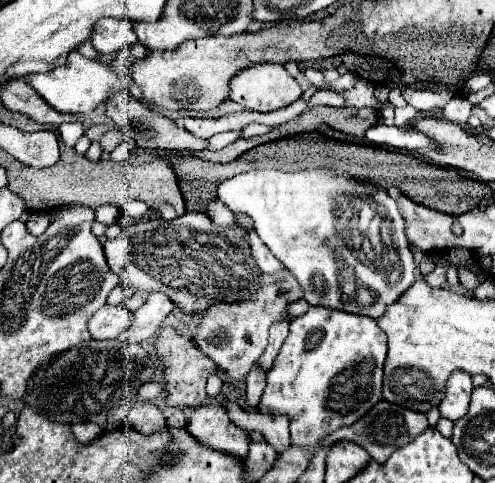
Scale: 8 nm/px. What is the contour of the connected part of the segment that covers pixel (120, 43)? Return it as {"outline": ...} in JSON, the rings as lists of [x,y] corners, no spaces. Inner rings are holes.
{"outline":[[[107,18],[99,20],[91,42],[101,54],[117,54],[121,50],[131,50],[131,46],[137,42],[137,34],[133,24],[129,24],[127,20]]]}

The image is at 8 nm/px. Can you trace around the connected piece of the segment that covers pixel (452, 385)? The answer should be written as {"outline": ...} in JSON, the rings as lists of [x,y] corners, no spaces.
{"outline":[[[453,372],[451,380],[447,380],[447,392],[443,402],[439,404],[439,412],[443,418],[457,422],[461,420],[469,410],[473,384],[471,378],[465,372]]]}

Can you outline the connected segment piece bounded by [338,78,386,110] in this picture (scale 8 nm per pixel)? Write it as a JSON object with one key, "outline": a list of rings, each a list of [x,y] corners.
{"outline":[[[360,78],[357,82],[357,88],[356,86],[343,91],[338,92],[345,98],[345,102],[347,102],[347,106],[351,107],[370,107],[375,110],[380,110],[386,103],[380,103],[375,97],[374,97],[374,85],[371,84],[368,80],[363,80]]]}

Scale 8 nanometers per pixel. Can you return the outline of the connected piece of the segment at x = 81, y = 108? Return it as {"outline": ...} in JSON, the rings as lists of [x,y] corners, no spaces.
{"outline":[[[77,50],[71,52],[71,56],[67,58],[67,64],[63,68],[55,68],[51,72],[43,72],[43,74],[35,74],[35,76],[27,76],[27,82],[39,92],[39,96],[43,96],[43,100],[47,100],[47,104],[51,104],[55,110],[59,112],[71,112],[71,114],[89,114],[93,112],[97,106],[105,104],[107,98],[115,92],[127,92],[127,86],[123,84],[123,80],[109,70],[107,64],[101,64],[97,60],[87,60],[83,58]]]}

